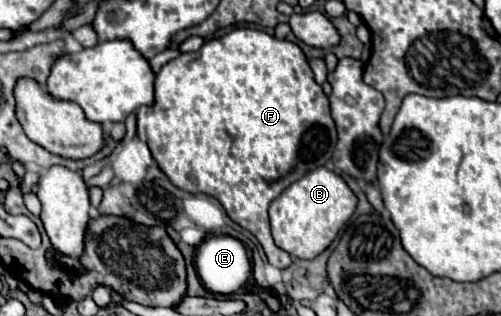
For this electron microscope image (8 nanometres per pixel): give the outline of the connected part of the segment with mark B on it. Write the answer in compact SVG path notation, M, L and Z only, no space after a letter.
M317 167L285 189L269 207L271 231L277 247L299 259L313 259L325 251L357 207L357 197L341 175Z

